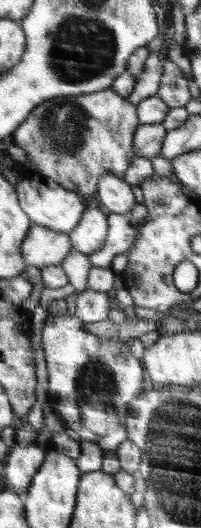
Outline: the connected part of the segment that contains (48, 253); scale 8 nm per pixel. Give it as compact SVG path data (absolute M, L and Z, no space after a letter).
M35 225L24 240L23 257L31 267L42 269L52 265L60 266L73 247L74 243L68 234Z

